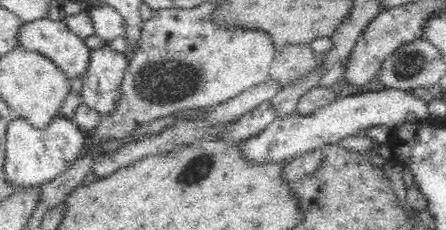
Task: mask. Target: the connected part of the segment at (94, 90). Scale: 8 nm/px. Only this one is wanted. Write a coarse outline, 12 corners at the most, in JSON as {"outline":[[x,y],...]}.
{"outline":[[108,41],[91,50],[82,75],[83,104],[114,111],[126,54]]}

